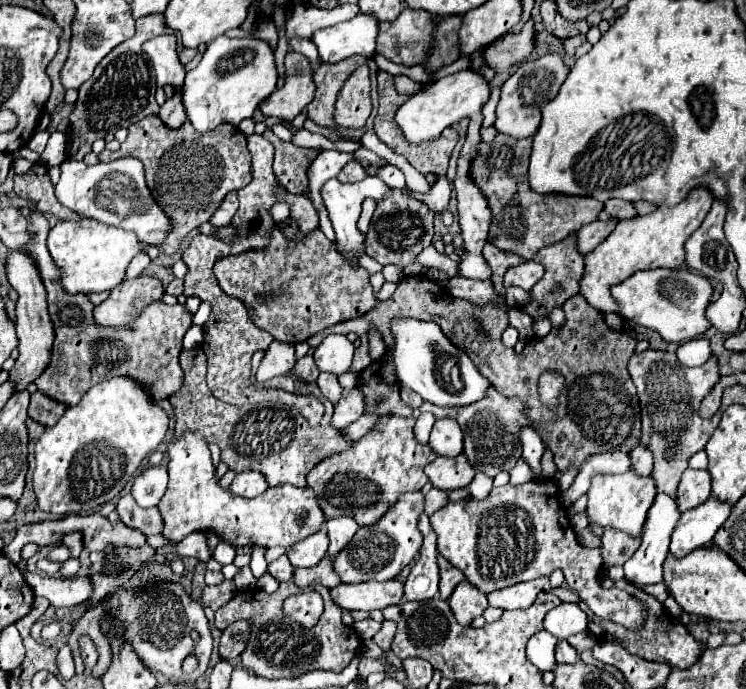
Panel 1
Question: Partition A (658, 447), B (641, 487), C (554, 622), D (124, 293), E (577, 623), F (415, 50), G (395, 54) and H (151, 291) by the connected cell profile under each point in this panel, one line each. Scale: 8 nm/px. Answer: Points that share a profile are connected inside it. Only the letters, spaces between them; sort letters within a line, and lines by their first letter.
A
B
C E
D H
F G

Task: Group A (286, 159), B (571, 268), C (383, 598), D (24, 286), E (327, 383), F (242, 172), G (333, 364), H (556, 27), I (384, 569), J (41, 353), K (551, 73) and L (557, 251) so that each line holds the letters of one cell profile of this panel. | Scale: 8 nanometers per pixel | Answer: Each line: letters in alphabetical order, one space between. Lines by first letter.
A
B L
C
D J
E
F
G
H
I
K

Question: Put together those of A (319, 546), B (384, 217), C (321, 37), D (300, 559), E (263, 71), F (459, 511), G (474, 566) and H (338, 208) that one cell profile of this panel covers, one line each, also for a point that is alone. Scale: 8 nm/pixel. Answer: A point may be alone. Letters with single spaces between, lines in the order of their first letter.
A D
B
C
E
F G
H

